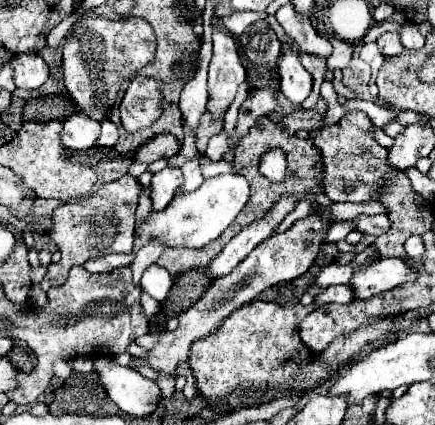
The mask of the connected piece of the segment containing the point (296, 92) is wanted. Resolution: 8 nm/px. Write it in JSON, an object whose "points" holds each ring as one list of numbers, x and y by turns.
{"points":[[282,43,282,53,278,59,278,71,280,71,284,97,292,103,302,103,310,95,312,77,302,67,298,53,288,43]]}

